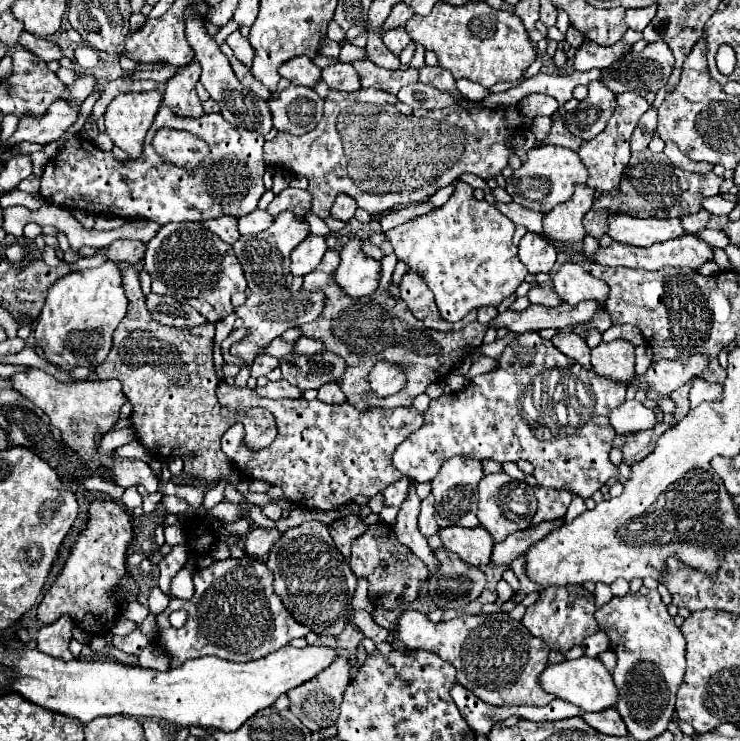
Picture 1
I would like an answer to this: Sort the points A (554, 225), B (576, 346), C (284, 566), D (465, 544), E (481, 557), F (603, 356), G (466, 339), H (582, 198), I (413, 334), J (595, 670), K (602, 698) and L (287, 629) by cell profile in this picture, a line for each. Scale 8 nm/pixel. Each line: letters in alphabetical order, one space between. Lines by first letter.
A H
B
C
D E
F
G I
J K
L

